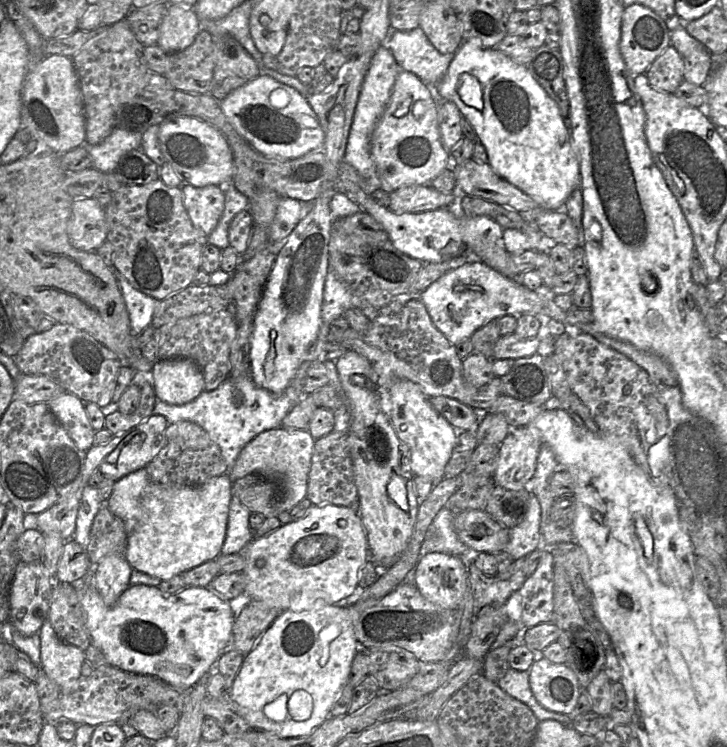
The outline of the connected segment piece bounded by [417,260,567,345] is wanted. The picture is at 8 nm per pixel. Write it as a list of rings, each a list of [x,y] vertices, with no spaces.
[[[481,260],[467,262],[449,270],[431,283],[417,297],[424,303],[434,326],[454,345],[469,338],[480,327],[504,315],[531,314],[554,318],[566,325],[567,312],[553,301],[550,288],[530,290],[520,281],[510,279]]]

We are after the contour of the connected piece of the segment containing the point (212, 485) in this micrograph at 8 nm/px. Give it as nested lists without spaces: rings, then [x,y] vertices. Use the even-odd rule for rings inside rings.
[[[146,467],[117,480],[106,505],[124,523],[127,534],[124,555],[132,569],[162,581],[169,580],[207,561],[216,560],[221,554],[226,536],[232,487],[232,478],[226,473],[212,477],[197,486],[158,484],[149,478]]]

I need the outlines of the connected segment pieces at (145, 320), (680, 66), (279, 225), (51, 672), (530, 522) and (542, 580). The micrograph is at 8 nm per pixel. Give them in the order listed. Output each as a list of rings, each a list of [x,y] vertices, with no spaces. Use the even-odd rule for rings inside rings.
[[[112,268],[112,271],[129,313],[131,334],[135,337],[151,325],[159,301],[135,289],[118,270]]]
[[[668,46],[646,70],[649,84],[666,93],[674,93],[684,81],[684,58],[673,47]]]
[[[281,197],[275,217],[268,230],[270,241],[272,243],[285,241],[301,219],[302,201]]]
[[[48,619],[39,630],[39,635],[41,669],[57,683],[61,694],[70,691],[82,677],[81,667],[85,661],[85,651],[62,641]]]
[[[529,489],[528,508],[523,521],[509,529],[509,540],[505,550],[515,559],[526,556],[543,545],[541,536],[541,506]]]
[[[545,546],[545,553],[536,570],[519,589],[521,623],[524,627],[554,621],[554,558]]]

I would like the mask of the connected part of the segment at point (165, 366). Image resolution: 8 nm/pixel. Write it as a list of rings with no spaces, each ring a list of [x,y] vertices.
[[[159,358],[153,363],[149,381],[157,399],[172,405],[191,402],[205,390],[202,370],[186,358]]]

